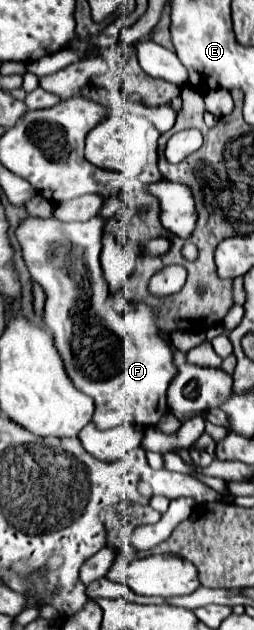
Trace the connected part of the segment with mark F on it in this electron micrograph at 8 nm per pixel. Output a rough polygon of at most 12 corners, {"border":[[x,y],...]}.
{"border":[[27,218],[23,260],[93,424],[155,426],[157,310],[115,312],[101,222]]}

